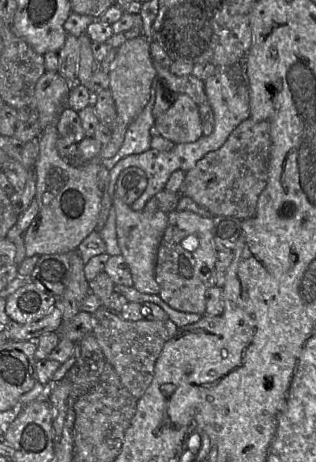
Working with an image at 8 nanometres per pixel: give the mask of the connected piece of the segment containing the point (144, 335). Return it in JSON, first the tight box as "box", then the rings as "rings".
{"box":[91,307,178,399],"rings":[[[105,307],[91,315],[93,334],[106,361],[115,369],[122,385],[136,399],[140,399],[152,383],[156,362],[165,344],[177,333],[178,327],[170,319],[127,321]]]}

